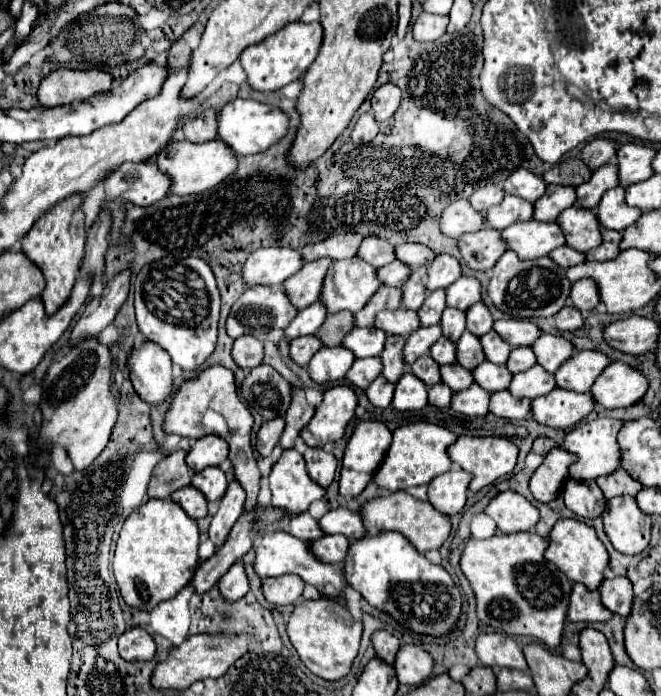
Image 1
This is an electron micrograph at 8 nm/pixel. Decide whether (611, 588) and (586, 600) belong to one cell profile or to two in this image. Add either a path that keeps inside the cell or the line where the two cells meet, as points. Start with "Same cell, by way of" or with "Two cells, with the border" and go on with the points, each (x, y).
Two cells, with the border (598, 590), (602, 603), (613, 614)

